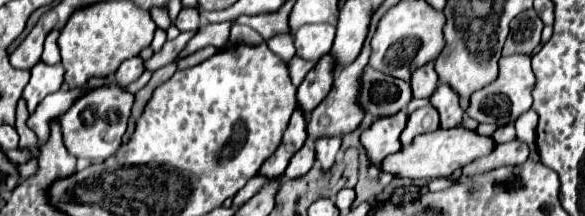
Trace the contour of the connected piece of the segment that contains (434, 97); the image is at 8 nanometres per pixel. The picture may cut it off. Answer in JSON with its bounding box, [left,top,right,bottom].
[429,84,463,128]

